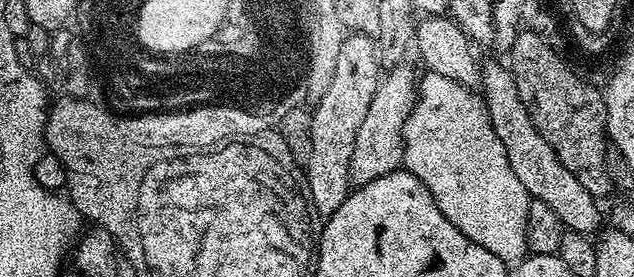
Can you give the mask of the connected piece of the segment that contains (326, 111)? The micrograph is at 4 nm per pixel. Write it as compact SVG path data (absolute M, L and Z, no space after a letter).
M348 34L342 39L342 50L338 50L338 62L334 66L334 78L330 78L330 86L326 86L326 94L312 111L313 150L306 165L306 175L310 186L310 198L316 207L316 215L327 218L346 202L350 191L350 154L354 154L354 138L358 138L358 126L362 126L362 118L366 118L366 110L370 110L370 102L382 79L382 67L377 59L377 48L371 39L360 34Z

